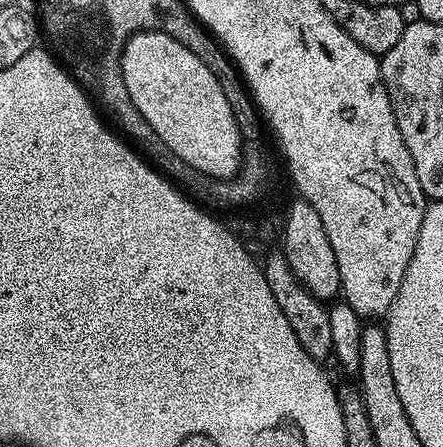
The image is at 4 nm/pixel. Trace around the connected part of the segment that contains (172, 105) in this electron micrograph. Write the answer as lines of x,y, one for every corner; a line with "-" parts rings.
156,29
137,32
126,38
123,43
123,53
119,56
119,66
121,67
121,89
127,92
127,97
131,100
131,105
136,109
138,116
145,122
149,123
149,127
153,127
153,131
157,135
157,139
161,143
165,143
165,147
169,147
169,151
173,151
173,155
177,155
177,159
181,159
185,163
189,163
189,167
193,167
199,173
203,173
207,177
222,177
231,179
238,174
243,164
243,147
245,138
241,132
241,126
237,123
237,119
233,115
233,107
229,105
229,100
225,99
225,93
221,89
221,83
218,82
216,75
205,67
205,63
201,63
201,59
197,59
197,55
193,55
193,51
181,43
171,38
169,35
159,32

